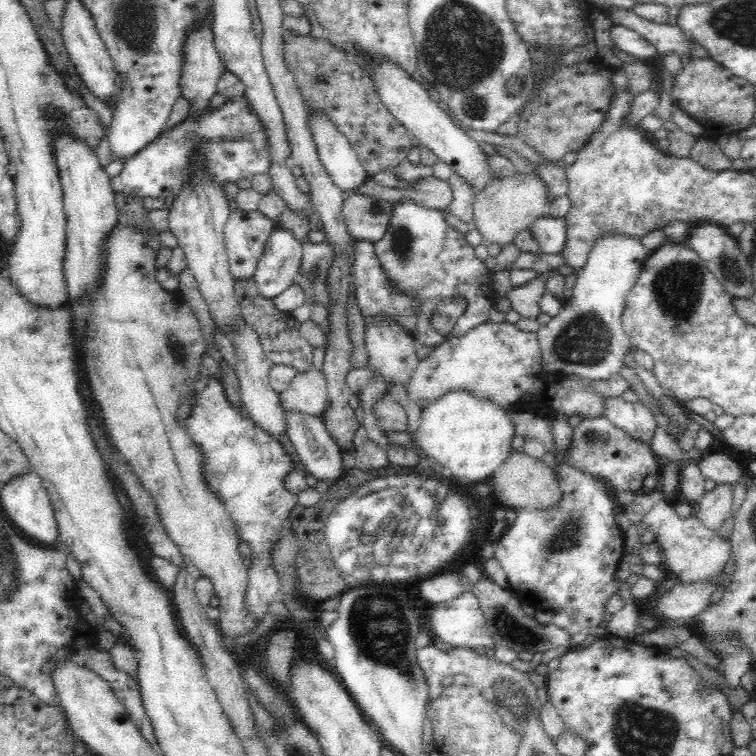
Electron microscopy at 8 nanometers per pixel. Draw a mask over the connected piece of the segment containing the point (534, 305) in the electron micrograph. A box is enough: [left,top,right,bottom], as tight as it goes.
[507,272,550,319]

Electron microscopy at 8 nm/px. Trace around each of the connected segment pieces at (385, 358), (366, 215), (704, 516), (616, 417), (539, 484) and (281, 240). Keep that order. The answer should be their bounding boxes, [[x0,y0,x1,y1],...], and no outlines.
[[365,316,419,388],[341,193,392,242],[693,484,733,532],[604,396,657,446],[488,449,561,509],[254,227,303,300]]

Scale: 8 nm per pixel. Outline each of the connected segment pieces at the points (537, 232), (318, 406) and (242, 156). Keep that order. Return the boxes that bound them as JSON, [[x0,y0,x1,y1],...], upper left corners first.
[[528,217,567,254],[279,366,330,415],[110,94,270,199]]

